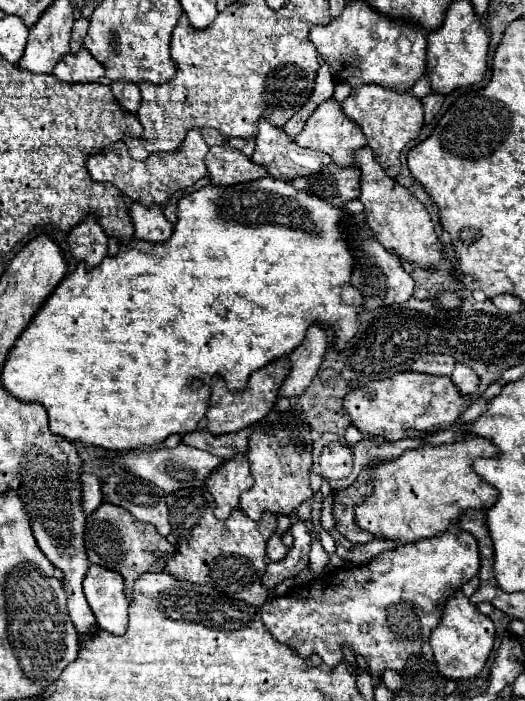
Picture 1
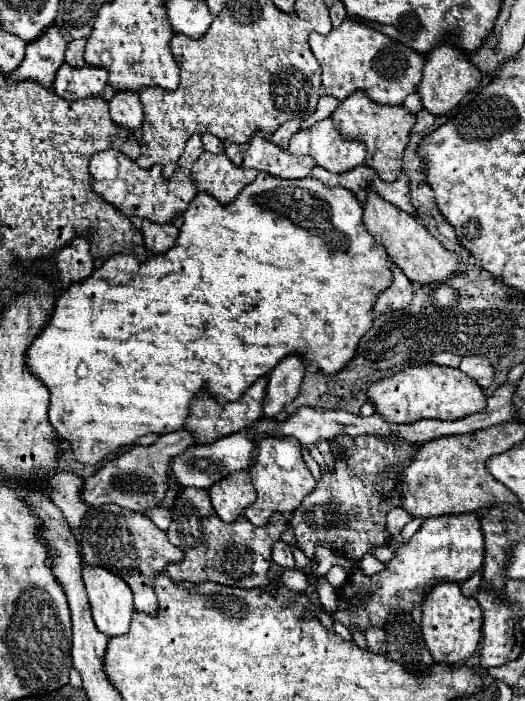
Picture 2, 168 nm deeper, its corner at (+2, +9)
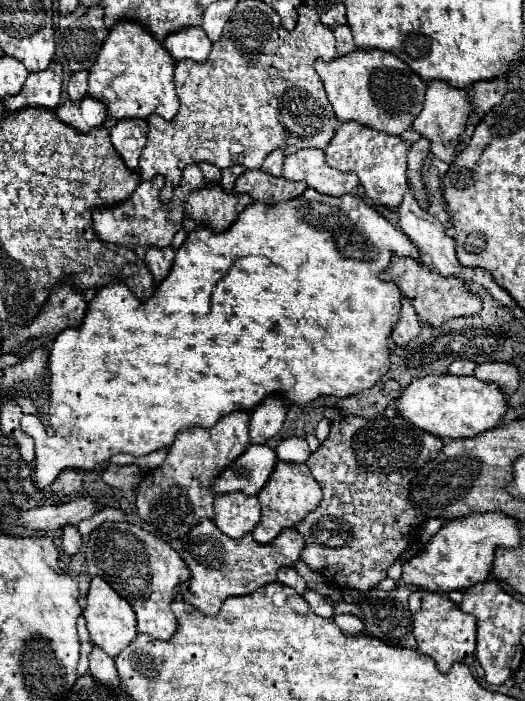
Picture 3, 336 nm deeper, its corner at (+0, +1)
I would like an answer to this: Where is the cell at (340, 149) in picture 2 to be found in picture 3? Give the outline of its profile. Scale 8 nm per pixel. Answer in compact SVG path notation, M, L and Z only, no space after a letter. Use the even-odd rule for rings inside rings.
M300 149L284 161L284 179L304 181L318 193L340 197L354 193L358 177L354 173L342 173L326 165L322 149Z

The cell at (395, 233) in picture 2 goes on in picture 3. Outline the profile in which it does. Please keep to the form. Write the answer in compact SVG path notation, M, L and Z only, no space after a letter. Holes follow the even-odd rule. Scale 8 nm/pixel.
M392 259L390 269L380 275L382 281L392 281L398 285L400 293L410 299L412 307L420 315L422 323L430 327L442 327L446 321L456 317L468 317L468 315L480 315L482 301L478 297L472 297L472 293L466 289L466 285L460 279L444 279L442 275L430 271L428 267L422 267L414 259Z

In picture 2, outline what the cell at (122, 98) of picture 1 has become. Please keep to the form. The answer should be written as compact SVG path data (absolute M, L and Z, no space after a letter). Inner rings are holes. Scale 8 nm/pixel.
M132 91L114 93L114 97L110 99L110 117L118 125L128 127L132 131L140 129L144 115L142 115L142 105L140 105L138 93L132 93Z

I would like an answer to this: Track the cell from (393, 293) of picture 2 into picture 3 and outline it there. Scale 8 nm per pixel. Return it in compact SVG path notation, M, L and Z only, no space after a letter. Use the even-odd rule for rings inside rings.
M402 299L402 311L400 311L400 319L398 325L392 333L392 341L398 347L406 347L416 335L420 335L420 317L416 315L416 311L412 311L412 305L408 299Z

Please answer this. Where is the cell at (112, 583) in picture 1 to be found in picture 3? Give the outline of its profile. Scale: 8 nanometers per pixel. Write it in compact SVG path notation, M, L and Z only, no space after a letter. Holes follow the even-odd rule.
M94 577L90 583L88 607L82 611L82 615L86 619L92 645L100 647L110 657L116 657L120 651L124 651L136 637L136 615L132 607L128 605L126 599L122 599L116 591L112 591L112 587L108 587L108 583L100 577Z

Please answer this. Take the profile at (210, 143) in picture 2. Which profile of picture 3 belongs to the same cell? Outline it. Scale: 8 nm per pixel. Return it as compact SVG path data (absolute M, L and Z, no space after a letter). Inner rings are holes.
M200 163L200 171L204 173L204 183L206 185L218 185L220 183L220 173L216 165L212 163Z

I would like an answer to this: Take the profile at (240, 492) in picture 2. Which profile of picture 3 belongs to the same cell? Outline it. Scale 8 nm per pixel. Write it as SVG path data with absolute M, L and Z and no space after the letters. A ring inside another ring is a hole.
M240 491L218 495L214 501L216 527L232 539L240 539L250 533L260 521L260 505L256 495L244 495Z

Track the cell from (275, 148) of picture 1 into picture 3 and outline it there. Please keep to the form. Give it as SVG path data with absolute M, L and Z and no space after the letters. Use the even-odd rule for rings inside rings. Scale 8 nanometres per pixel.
M260 169L246 171L242 177L238 177L234 185L234 193L250 195L254 201L262 201L264 205L276 205L282 201L296 199L308 189L306 183L292 183L282 177L272 177L268 173L262 173Z

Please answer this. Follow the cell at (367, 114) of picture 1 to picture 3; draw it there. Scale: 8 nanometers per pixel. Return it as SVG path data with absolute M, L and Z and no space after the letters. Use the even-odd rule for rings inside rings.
M342 123L336 131L332 143L326 147L326 163L338 171L352 171L358 175L366 197L374 205L398 207L406 193L406 155L410 143L404 143L396 135L386 135L370 127L360 127L358 123Z

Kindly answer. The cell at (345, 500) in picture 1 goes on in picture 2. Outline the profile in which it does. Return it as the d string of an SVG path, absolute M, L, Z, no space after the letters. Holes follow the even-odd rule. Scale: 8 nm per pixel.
M340 435L336 439L340 445L340 451L346 453L346 459L336 461L332 471L322 471L322 479L318 481L316 489L304 497L302 505L292 513L292 519L290 519L294 533L296 533L296 543L308 559L314 557L314 547L318 543L322 543L328 549L344 553L348 559L362 559L364 553L372 553L372 547L386 545L390 539L390 535L386 533L386 513L392 507L398 507L400 501L392 499L386 503L386 499L382 499L382 493L394 489L392 473L398 473L398 471L392 471L392 469L398 469L398 465L404 465L406 461L410 461L418 449L418 445L410 445L400 439L376 437L376 435L366 435L366 437L342 437Z

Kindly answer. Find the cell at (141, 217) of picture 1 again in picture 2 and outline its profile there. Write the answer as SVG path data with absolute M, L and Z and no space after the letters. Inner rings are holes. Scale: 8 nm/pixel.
M144 219L142 235L144 235L144 245L150 253L164 253L174 245L178 237L178 229L170 223L158 225L158 223L150 223L148 219Z

